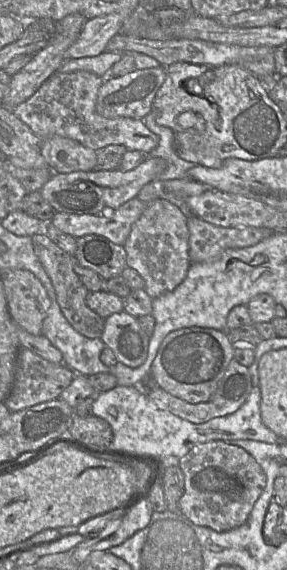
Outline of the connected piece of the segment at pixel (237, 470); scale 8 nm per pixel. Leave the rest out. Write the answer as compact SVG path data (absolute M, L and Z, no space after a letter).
M223 440L193 446L178 462L185 478L179 511L195 525L225 532L243 525L267 484L261 465L245 449Z

